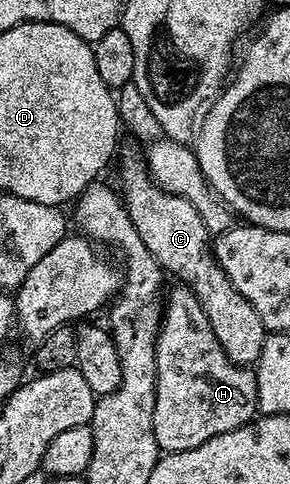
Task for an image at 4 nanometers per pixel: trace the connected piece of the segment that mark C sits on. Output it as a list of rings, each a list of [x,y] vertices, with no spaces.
[[[142,158],[130,160],[123,166],[120,194],[124,199],[128,214],[132,218],[132,226],[136,226],[136,234],[140,234],[144,246],[148,246],[148,254],[152,254],[152,258],[156,258],[163,273],[170,275],[171,272],[178,279],[175,281],[191,288],[202,307],[205,327],[212,334],[216,334],[216,342],[220,342],[224,354],[228,354],[231,362],[239,364],[242,368],[257,365],[260,352],[264,350],[264,342],[268,335],[267,328],[260,320],[252,303],[248,302],[248,299],[244,298],[239,290],[236,290],[236,286],[229,281],[228,276],[218,264],[212,247],[212,233],[208,230],[204,218],[200,218],[200,210],[196,210],[196,206],[192,206],[192,202],[188,202],[188,198],[165,192],[154,181],[154,177],[147,169],[145,159]]]

